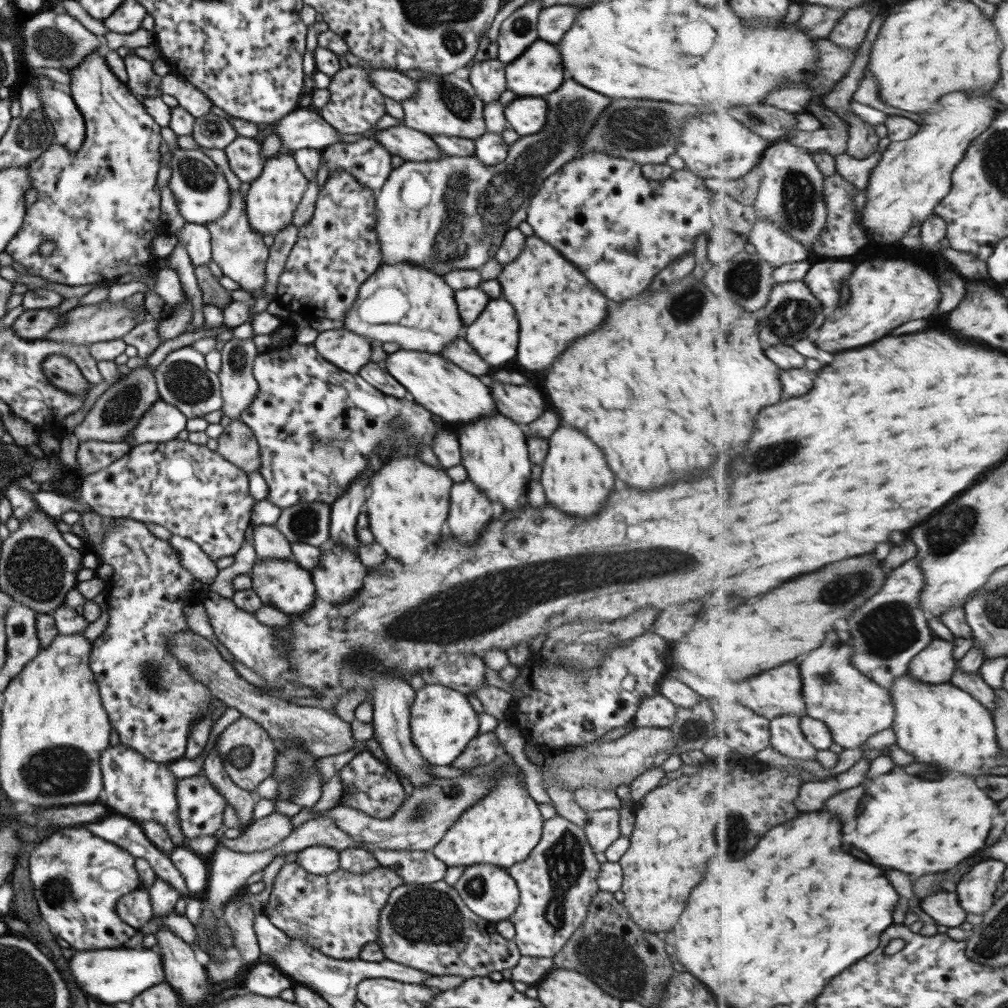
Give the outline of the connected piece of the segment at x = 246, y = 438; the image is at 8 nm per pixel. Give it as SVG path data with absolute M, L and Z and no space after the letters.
M239 419L224 427L217 439L217 454L246 473L260 472L260 452L254 432Z

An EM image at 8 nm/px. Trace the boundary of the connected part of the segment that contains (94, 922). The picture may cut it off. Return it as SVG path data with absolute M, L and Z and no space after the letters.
M84 826L64 828L52 834L50 838L46 838L42 844L38 844L30 852L28 870L30 870L29 875L35 890L35 899L38 902L38 916L48 926L50 934L72 944L76 950L120 949L120 946L138 933L138 930L120 919L116 908L118 899L122 895L142 886L140 876L134 866L135 860L136 858L128 850L92 834Z

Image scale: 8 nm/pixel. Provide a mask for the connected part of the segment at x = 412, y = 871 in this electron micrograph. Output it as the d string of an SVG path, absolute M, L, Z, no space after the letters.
M370 850L383 867L393 870L406 884L432 884L444 881L445 862L428 850Z

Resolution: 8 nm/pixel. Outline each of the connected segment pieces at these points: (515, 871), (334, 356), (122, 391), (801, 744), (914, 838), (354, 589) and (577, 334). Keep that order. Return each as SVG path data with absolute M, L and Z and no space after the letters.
M556 814L544 821L542 838L532 849L528 858L510 866L508 874L514 878L519 888L519 904L507 920L513 924L515 931L513 941L520 950L521 956L554 957L581 926L586 913L588 913L587 908L592 897L600 891L598 873L600 873L601 864L594 855L595 852L588 842L584 828L580 828L578 824Z
M344 328L320 332L313 343L322 357L350 374L358 373L372 358L370 340Z
M148 362L132 369L124 379L116 382L98 397L94 407L90 409L84 420L73 431L79 442L98 440L98 442L122 442L132 432L140 418L154 402L160 400L155 374L149 369Z
M789 715L775 719L771 723L773 730L773 748L784 756L796 760L818 760L817 746L806 736L802 728L802 717Z
M904 772L884 774L874 782L870 782L864 804L866 810L860 816L860 826L856 832L846 836L846 844L854 844L858 850L866 852L878 864L918 876L952 870L966 858L982 850L988 844L986 840L990 838L990 832L994 828L994 818L998 816L998 802L990 798L984 790L980 790L976 782L956 782L956 780L932 782Z
M346 546L320 548L322 560L312 568L311 577L315 586L315 595L334 606L350 602L360 590L366 576L366 566L359 554Z
M536 236L525 240L522 254L503 266L498 280L504 298L516 308L520 322L518 364L526 370L544 370L576 340L600 328L608 316L608 300L590 286L588 278L574 268L558 250Z

